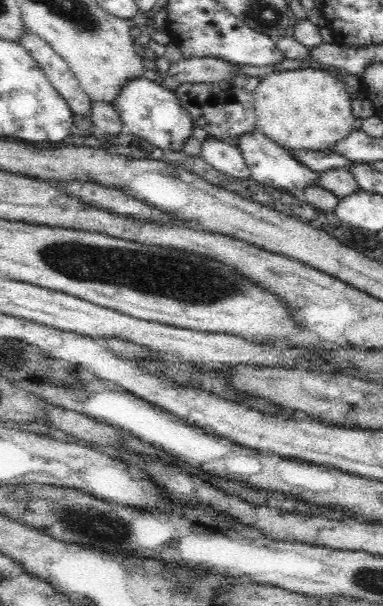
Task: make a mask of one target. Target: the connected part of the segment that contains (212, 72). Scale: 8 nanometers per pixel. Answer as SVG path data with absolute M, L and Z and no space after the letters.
M190 57L174 63L168 71L172 85L182 83L218 83L238 75L238 69L226 59L216 57Z

